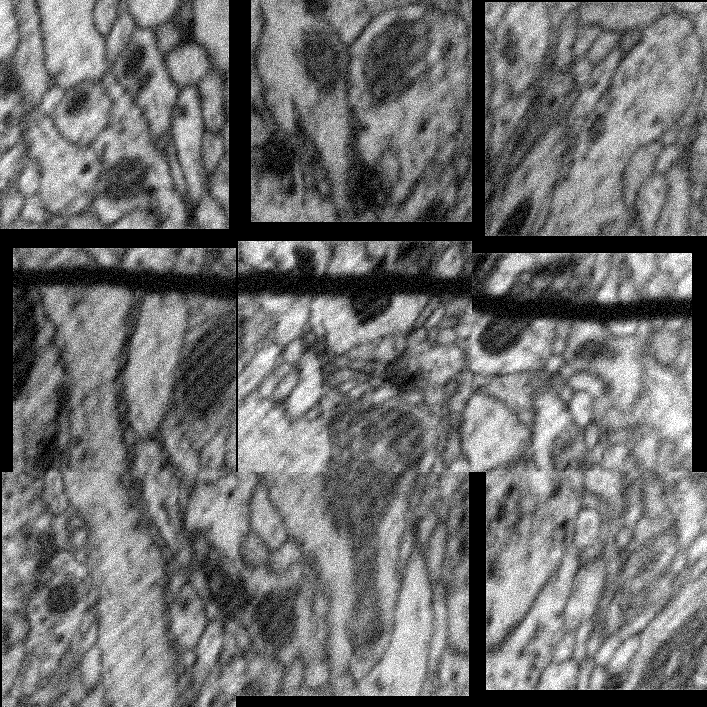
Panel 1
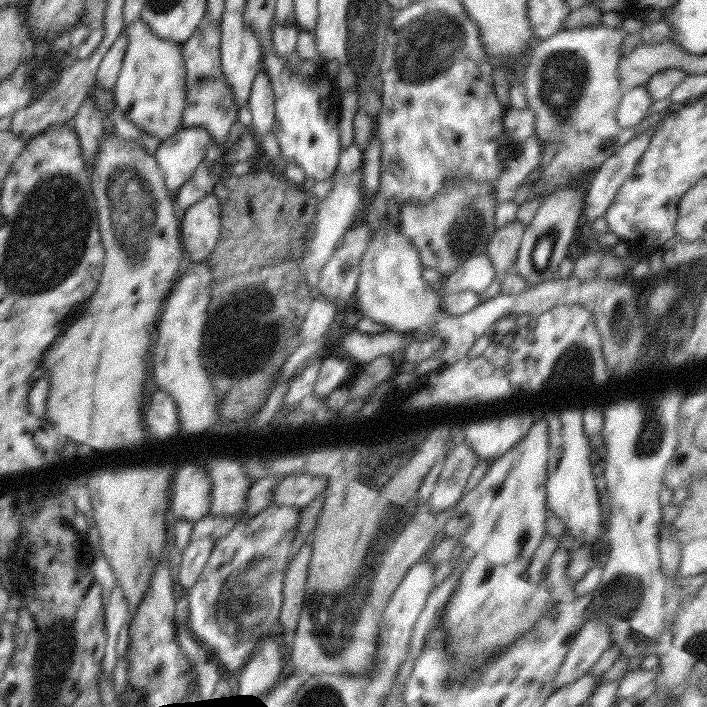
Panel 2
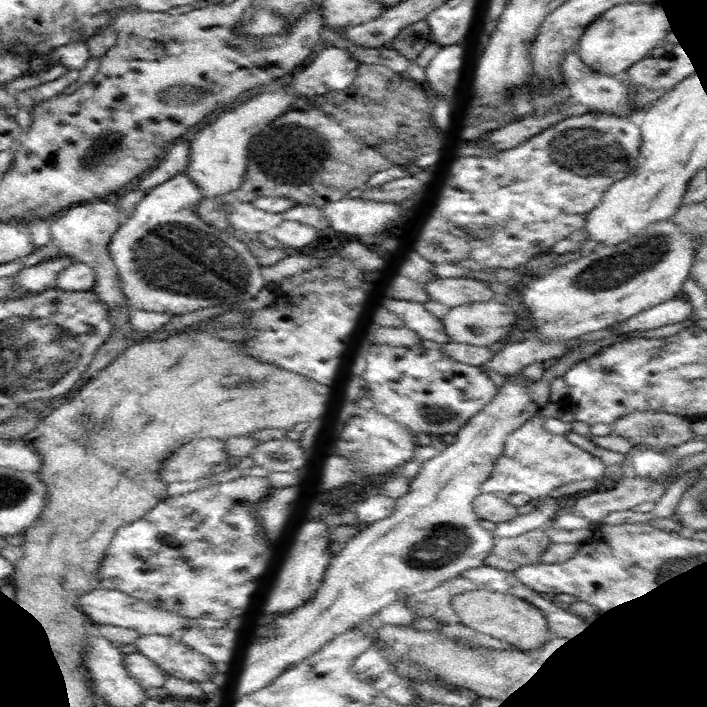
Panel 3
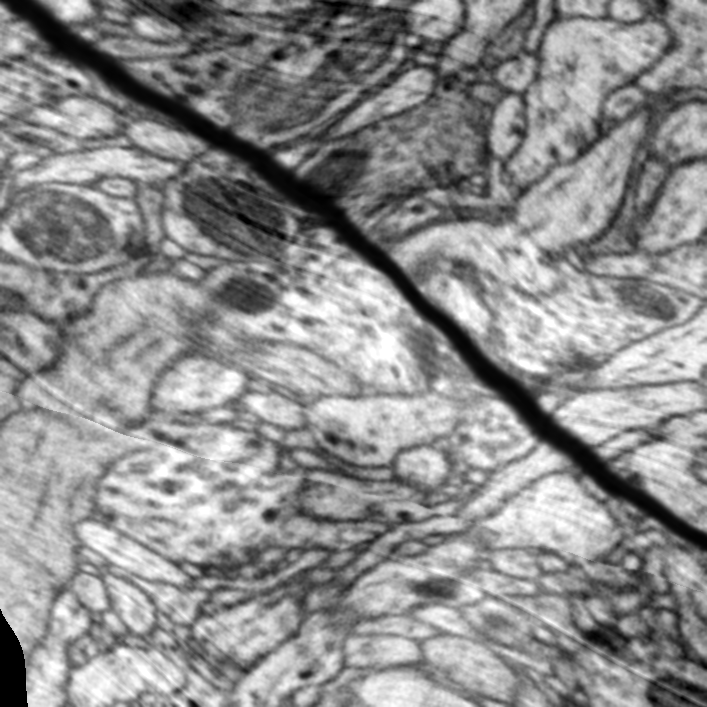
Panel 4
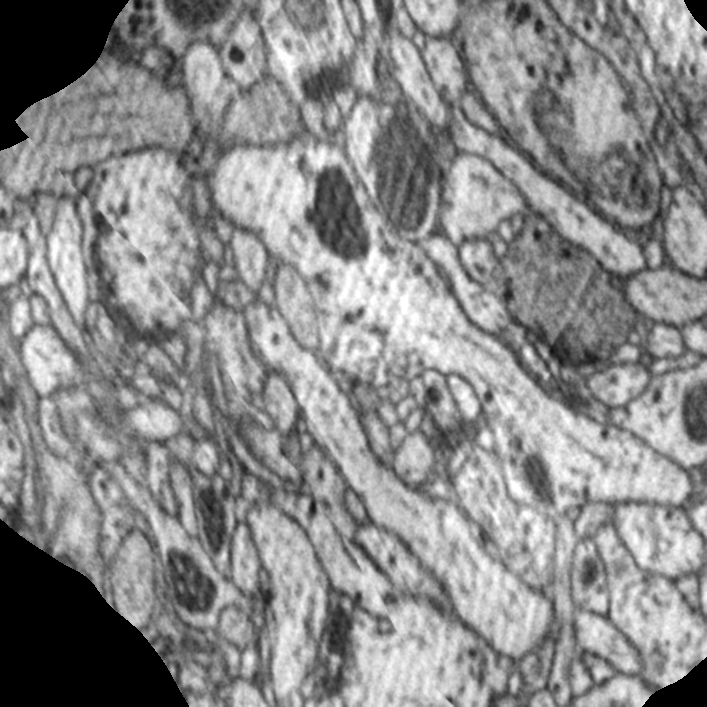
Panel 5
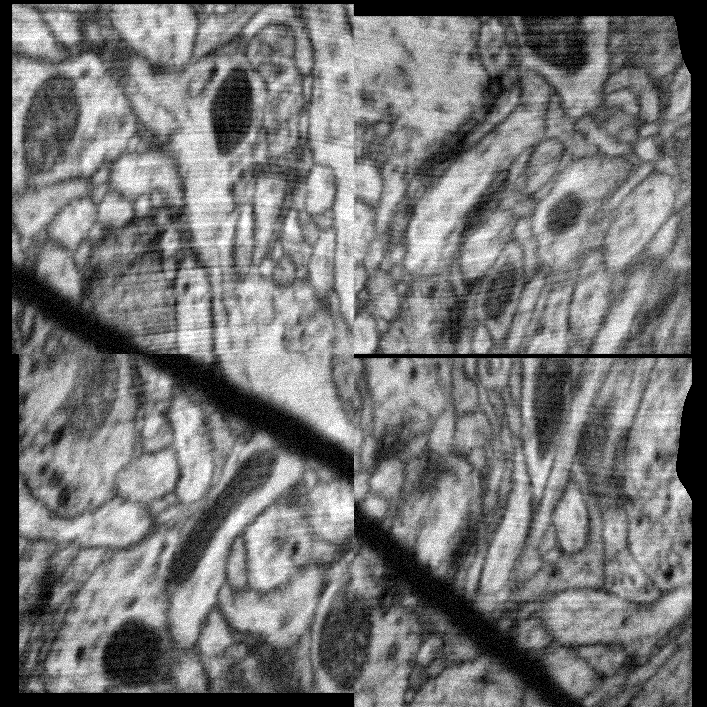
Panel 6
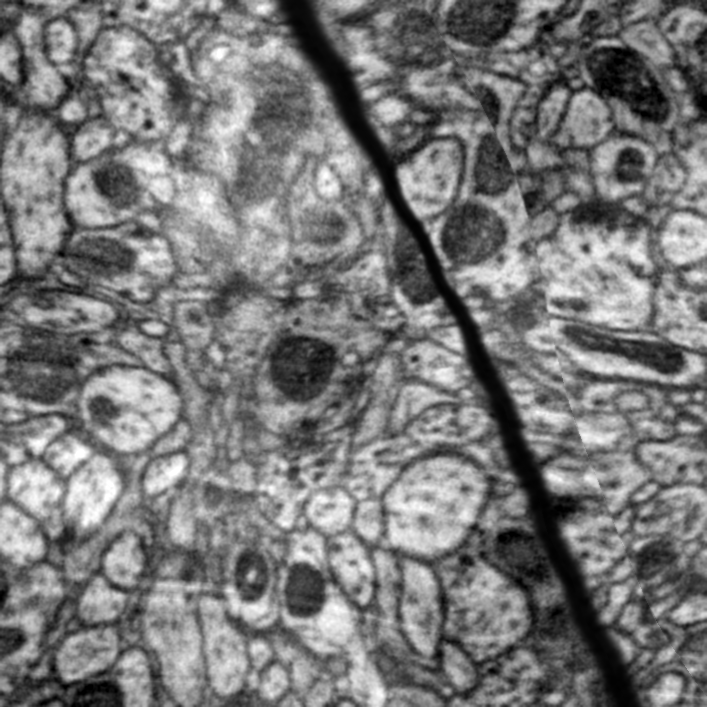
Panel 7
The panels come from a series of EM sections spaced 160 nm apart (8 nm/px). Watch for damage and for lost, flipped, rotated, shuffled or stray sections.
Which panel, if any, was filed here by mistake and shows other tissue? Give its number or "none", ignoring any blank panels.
7

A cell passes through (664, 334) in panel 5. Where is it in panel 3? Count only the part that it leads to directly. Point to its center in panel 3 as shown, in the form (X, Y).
(449, 24)

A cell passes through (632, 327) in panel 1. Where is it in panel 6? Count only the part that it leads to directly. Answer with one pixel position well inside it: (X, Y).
(484, 246)

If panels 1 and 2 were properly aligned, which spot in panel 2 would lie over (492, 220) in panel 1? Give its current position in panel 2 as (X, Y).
(546, 198)

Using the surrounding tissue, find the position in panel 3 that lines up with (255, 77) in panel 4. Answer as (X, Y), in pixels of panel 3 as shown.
(154, 59)

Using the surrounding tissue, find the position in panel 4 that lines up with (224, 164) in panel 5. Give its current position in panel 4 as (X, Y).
(154, 378)

